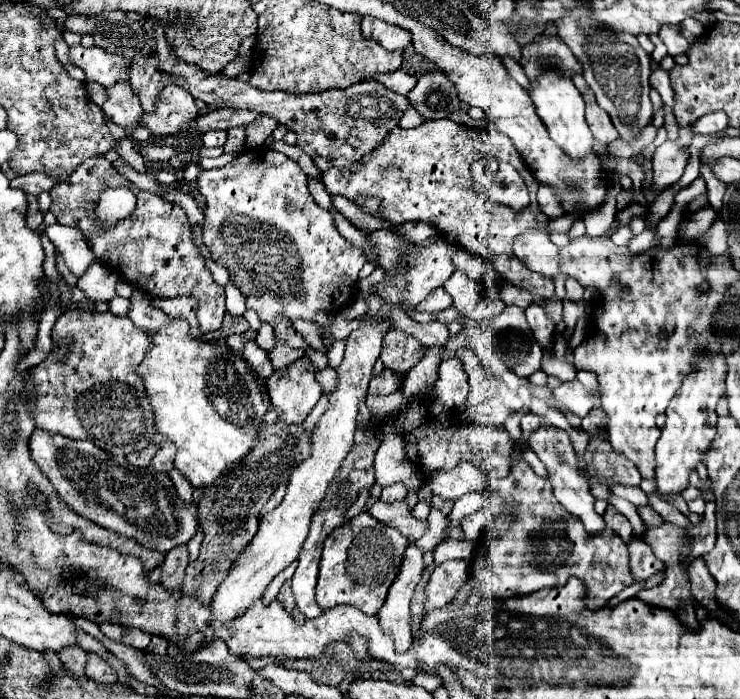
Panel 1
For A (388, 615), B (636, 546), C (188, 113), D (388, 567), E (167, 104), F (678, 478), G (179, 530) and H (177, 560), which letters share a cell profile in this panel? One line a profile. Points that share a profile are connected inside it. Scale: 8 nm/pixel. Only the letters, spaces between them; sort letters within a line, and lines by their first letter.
A
B
C E
D
F
G
H

